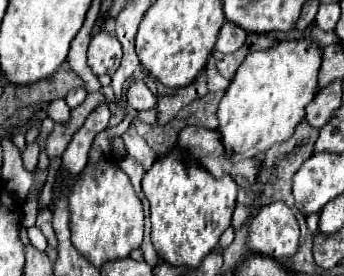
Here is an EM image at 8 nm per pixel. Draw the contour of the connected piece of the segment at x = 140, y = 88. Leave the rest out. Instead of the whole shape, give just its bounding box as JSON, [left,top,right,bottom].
[127,81,157,111]

